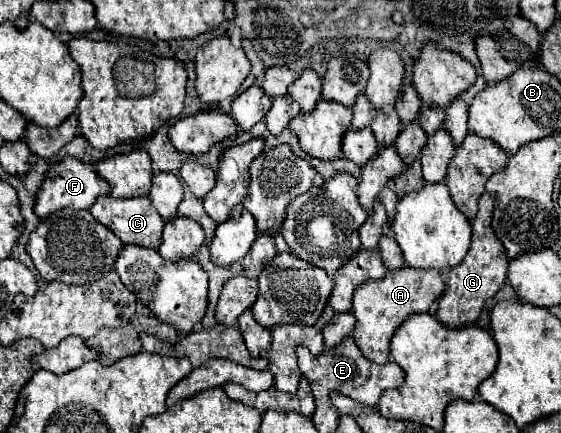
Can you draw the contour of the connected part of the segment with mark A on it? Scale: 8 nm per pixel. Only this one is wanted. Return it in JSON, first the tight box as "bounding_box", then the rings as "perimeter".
{"bounding_box":[353,267,445,363],"perimeter":[[[403,267],[403,269],[397,269],[395,273],[393,271],[387,271],[387,275],[381,279],[381,281],[367,281],[365,285],[361,285],[357,291],[355,291],[355,297],[353,297],[353,315],[357,319],[355,323],[355,331],[353,331],[353,339],[357,343],[357,347],[361,349],[361,353],[371,359],[373,363],[387,363],[391,359],[391,351],[389,351],[389,341],[393,337],[393,333],[401,327],[401,323],[411,317],[413,313],[427,313],[429,307],[433,305],[433,301],[441,299],[445,293],[445,283],[441,279],[441,275],[437,271],[427,271],[427,269],[409,269],[409,267]]]}

